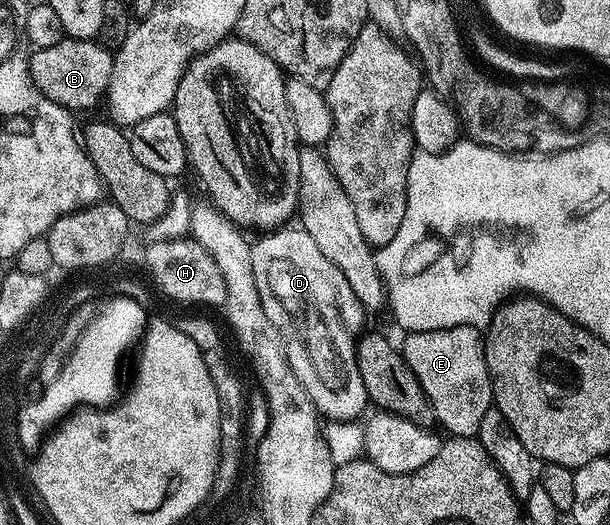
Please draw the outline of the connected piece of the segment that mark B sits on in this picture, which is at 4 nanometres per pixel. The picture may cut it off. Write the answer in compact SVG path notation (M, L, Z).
M67 36L59 44L51 44L51 48L34 49L29 55L29 67L39 92L70 112L93 110L100 102L102 105L109 92L113 54L99 43L97 40Z

